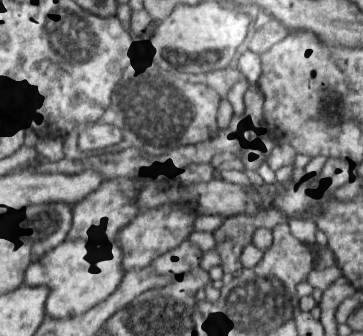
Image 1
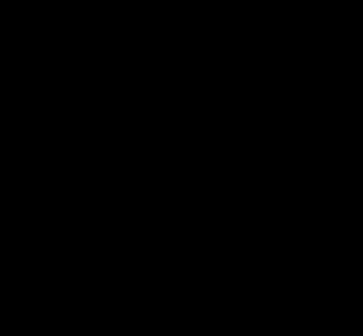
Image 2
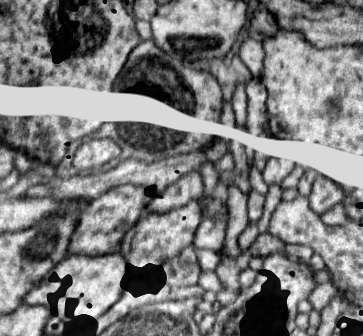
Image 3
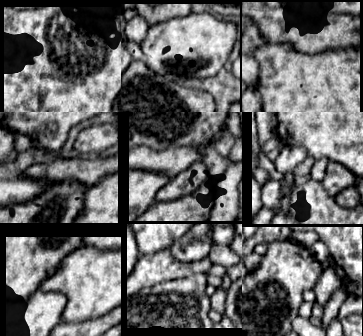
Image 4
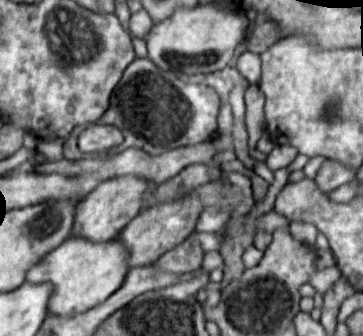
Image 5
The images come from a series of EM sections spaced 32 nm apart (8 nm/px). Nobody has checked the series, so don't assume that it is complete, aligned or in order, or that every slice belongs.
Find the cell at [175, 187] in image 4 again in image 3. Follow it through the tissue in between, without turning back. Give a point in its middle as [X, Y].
[192, 186]

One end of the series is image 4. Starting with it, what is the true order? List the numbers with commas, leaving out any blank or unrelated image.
4, 3, 5, 1

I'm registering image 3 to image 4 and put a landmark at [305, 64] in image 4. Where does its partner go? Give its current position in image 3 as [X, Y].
[310, 59]

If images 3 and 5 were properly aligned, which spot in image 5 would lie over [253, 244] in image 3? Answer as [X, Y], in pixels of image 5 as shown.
[259, 225]

